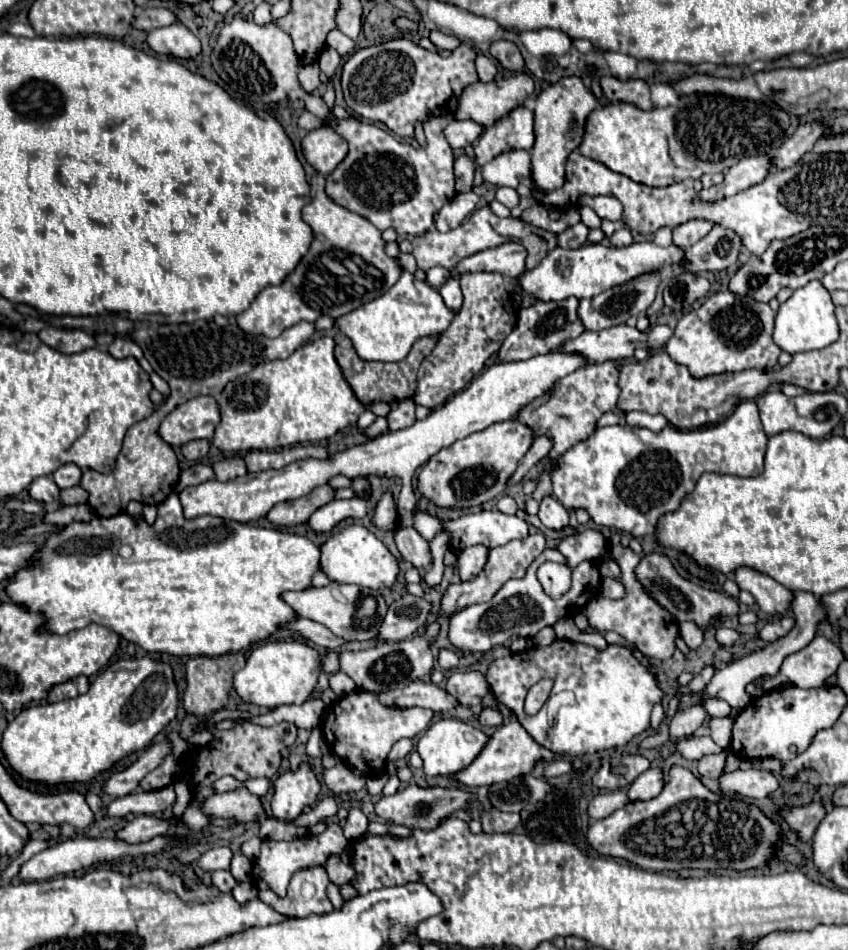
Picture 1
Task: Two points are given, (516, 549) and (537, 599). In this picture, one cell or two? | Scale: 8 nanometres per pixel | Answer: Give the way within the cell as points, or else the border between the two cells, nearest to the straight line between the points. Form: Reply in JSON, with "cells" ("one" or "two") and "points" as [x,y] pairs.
{"cells":"two","points":[[457,613],[463,610],[463,608],[467,608],[467,606],[489,602],[509,580],[524,578],[529,566],[546,548]]}

